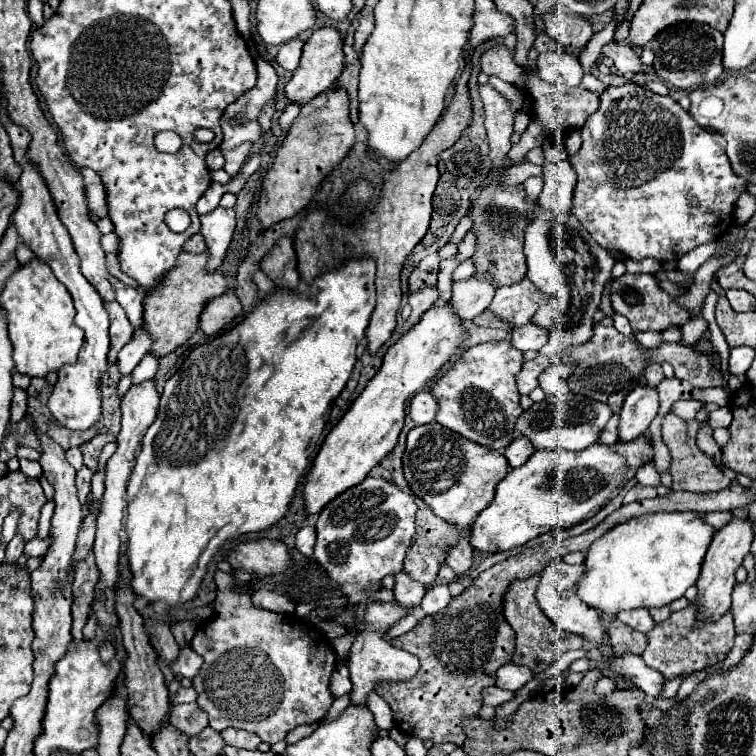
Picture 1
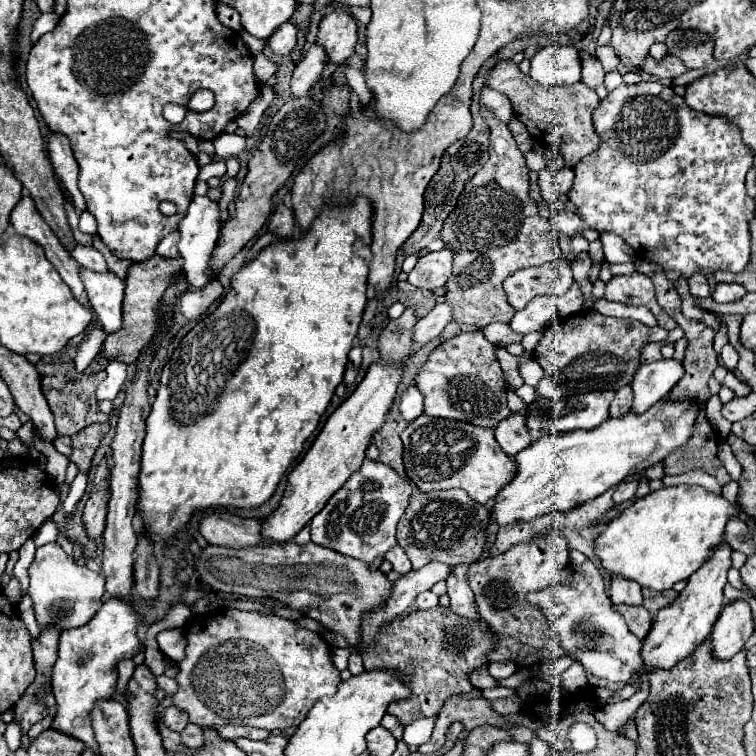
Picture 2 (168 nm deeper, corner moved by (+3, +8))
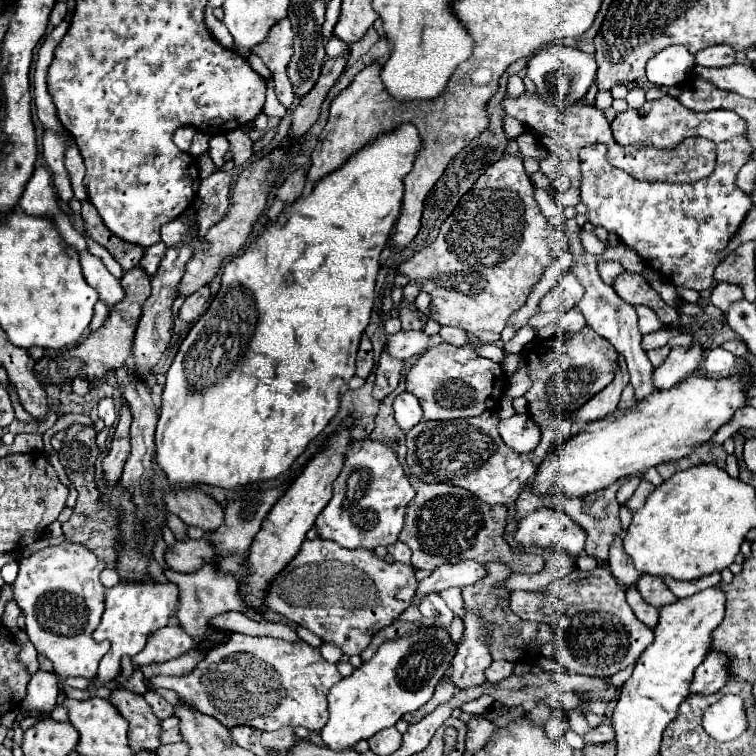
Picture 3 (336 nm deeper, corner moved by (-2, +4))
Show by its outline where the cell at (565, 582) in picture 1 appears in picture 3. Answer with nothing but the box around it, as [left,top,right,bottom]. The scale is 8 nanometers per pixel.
[510,566,654,678]

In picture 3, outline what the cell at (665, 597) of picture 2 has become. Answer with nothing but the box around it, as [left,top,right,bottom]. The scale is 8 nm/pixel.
[638,576,678,608]

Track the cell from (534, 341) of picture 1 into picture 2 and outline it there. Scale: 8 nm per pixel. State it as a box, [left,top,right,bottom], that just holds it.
[509,296,557,334]

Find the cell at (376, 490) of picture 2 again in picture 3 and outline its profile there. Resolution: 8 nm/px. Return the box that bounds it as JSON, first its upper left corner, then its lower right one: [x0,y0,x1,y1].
[316,440,416,550]

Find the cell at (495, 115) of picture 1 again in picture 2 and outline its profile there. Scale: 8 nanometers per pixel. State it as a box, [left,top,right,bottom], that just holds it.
[441,108,561,328]

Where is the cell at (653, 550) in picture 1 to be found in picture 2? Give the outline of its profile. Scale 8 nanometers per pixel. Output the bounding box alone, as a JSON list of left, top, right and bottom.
[595,486,739,590]

